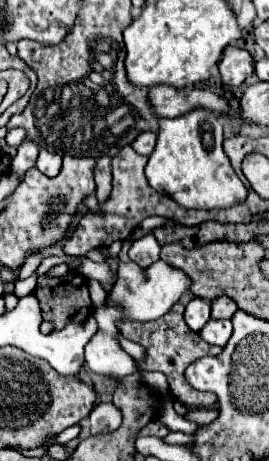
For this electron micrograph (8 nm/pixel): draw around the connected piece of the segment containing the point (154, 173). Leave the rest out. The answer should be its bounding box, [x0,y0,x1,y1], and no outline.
[146,107,246,209]

